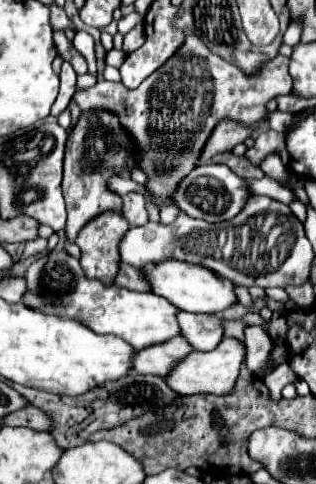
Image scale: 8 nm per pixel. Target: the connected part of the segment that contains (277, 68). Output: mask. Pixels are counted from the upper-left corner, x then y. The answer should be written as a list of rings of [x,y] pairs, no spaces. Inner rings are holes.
[[[185,28],[183,34],[185,42],[177,52],[145,78],[139,88],[127,90],[121,82],[101,80],[83,92],[75,92],[75,100],[83,112],[107,110],[121,120],[123,130],[129,132],[127,136],[133,138],[133,146],[139,150],[139,154],[135,154],[135,164],[147,174],[145,190],[149,192],[149,202],[157,208],[163,208],[167,202],[175,204],[173,196],[177,182],[197,166],[201,150],[221,120],[229,118],[245,128],[257,126],[267,114],[267,102],[281,94],[289,94],[293,88],[287,70],[290,60],[285,56],[275,56],[263,62],[261,70],[255,74],[245,74],[241,68],[213,54],[193,30]],[[161,78],[169,80],[161,82]],[[157,82],[161,82],[161,86],[157,86]],[[149,106],[153,106],[155,112],[149,114]]]

